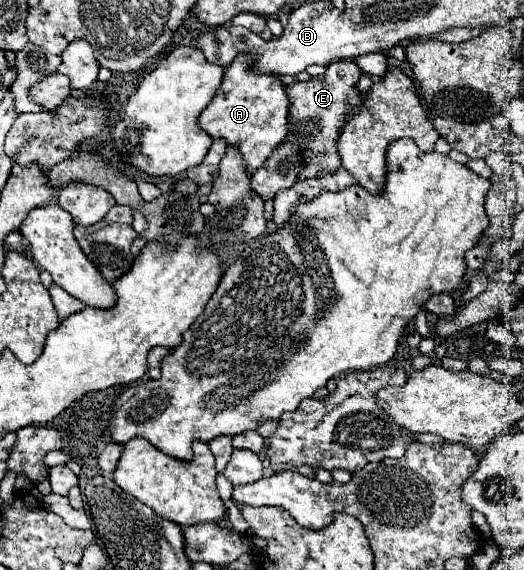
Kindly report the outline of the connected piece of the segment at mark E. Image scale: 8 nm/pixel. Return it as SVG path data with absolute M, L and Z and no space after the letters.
M342 60L342 62L332 62L326 66L326 74L320 78L312 78L308 82L296 82L288 86L288 96L290 96L290 114L298 122L310 122L318 120L318 126L314 124L308 134L310 142L304 148L304 168L298 174L298 180L302 178L312 178L322 174L324 170L338 170L340 168L340 156L336 150L336 138L344 122L344 114L352 112L354 106L362 100L362 94L354 88L358 84L358 78L362 74L362 68L354 64L352 60Z

